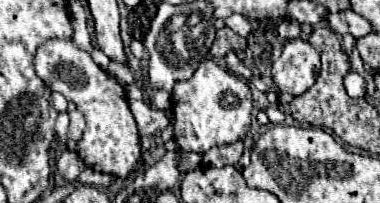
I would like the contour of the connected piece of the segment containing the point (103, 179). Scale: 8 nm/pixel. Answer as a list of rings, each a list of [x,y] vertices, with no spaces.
[[[86,169],[82,171],[82,175],[78,177],[78,183],[88,183],[88,185],[94,185],[94,187],[108,187],[116,181],[114,175],[104,175],[104,173],[96,173],[92,169]]]

